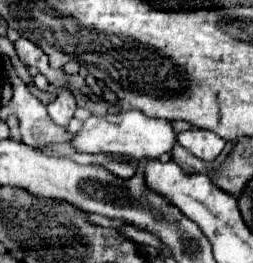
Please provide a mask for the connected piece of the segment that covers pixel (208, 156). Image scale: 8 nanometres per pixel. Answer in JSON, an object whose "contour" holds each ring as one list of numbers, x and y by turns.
{"contour":[[186,130,178,134,178,142,196,158,212,162,220,156,220,152,226,146,226,140,210,130]]}

